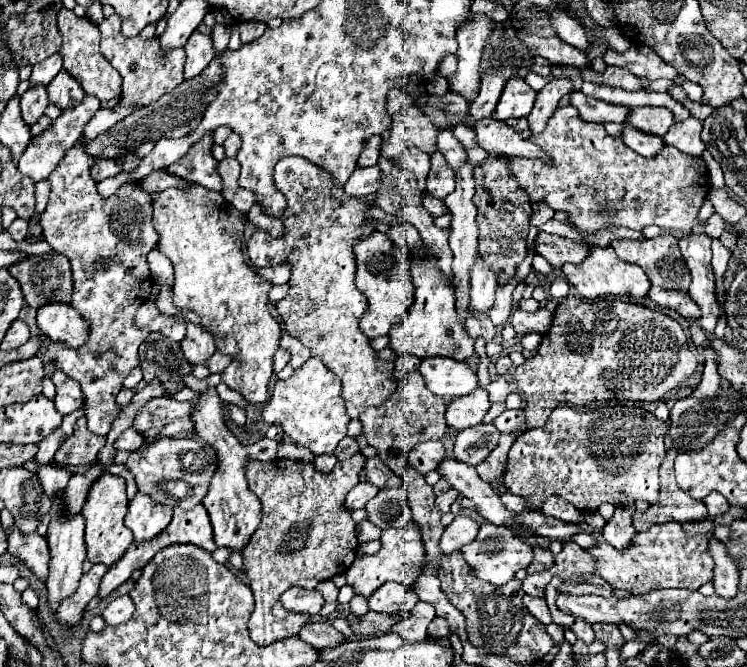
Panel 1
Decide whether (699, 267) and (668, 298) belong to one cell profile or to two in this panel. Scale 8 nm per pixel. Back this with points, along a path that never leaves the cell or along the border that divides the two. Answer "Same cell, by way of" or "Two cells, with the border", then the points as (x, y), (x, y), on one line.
Two cells, with the border (688, 291), (688, 293), (692, 296), (692, 299), (697, 303), (697, 306), (699, 306), (699, 308), (701, 309), (702, 314), (701, 317), (698, 319)

